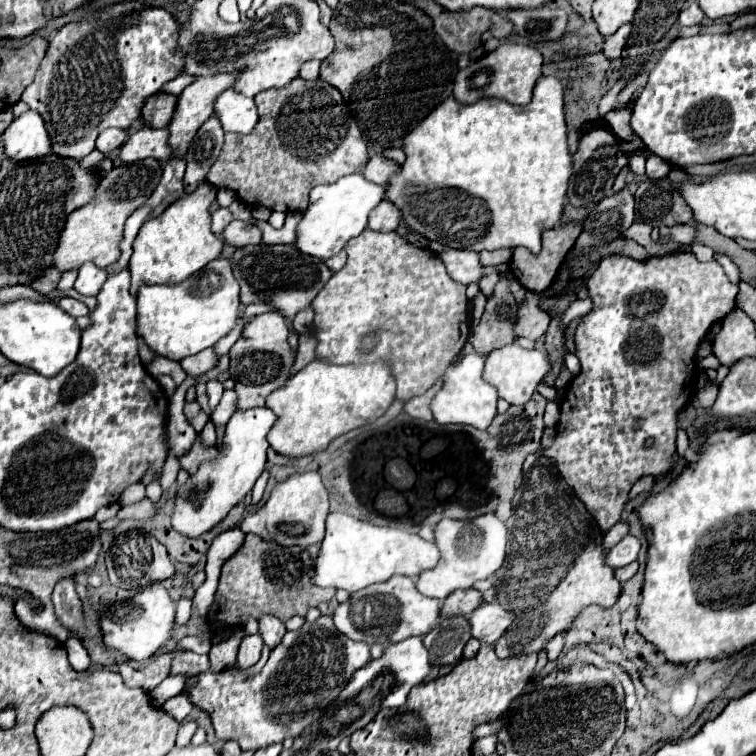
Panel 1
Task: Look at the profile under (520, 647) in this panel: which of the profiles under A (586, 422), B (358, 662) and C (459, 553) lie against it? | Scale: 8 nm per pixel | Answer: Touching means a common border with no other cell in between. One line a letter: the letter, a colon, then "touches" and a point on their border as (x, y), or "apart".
A: touches (576, 494)
B: apart
C: touches (502, 564)

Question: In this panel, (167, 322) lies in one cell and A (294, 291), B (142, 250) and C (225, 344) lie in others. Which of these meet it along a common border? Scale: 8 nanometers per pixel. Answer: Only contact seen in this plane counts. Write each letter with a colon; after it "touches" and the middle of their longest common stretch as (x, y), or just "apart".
A: touches (236, 279)
B: touches (177, 283)
C: touches (232, 328)

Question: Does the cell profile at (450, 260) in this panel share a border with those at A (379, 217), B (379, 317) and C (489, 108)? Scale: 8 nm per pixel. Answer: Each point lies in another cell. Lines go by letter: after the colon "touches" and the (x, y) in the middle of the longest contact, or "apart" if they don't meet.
A: apart
B: touches (448, 272)
C: touches (463, 248)

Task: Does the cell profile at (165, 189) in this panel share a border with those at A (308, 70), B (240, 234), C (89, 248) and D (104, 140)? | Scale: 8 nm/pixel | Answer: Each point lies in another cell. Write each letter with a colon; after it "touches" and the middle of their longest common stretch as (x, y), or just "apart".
A: apart
B: apart
C: touches (132, 213)
D: apart

